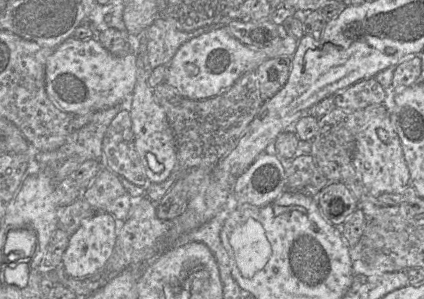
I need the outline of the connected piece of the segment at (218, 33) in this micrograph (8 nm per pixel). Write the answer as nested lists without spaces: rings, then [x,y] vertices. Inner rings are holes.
[[[217,26],[211,31],[192,38],[180,46],[167,68],[167,84],[173,86],[184,97],[191,100],[206,100],[227,91],[240,76],[256,71],[268,58],[291,57],[295,54],[298,40],[284,30],[280,47],[271,53],[250,48],[236,38],[225,26]]]

